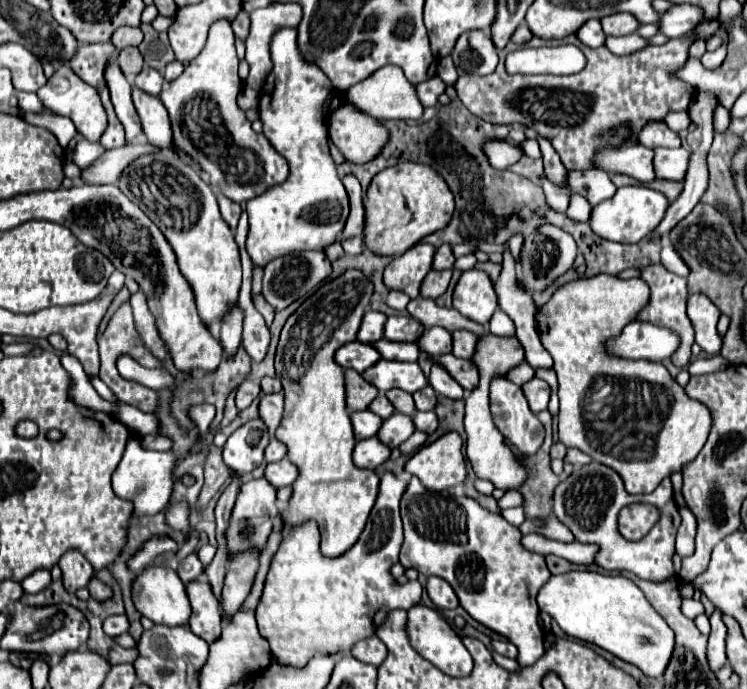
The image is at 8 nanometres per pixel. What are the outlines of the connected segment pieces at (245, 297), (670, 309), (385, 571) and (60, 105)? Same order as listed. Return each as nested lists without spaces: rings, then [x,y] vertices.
[[[244,253],[242,255],[242,269],[244,269],[244,279],[242,279],[242,289],[240,289],[240,307],[244,307],[244,335],[242,335],[242,345],[248,351],[248,355],[260,363],[266,357],[268,345],[270,345],[270,331],[262,319],[262,315],[256,311],[252,297],[250,297],[250,285],[252,285],[252,259]]]
[[[650,265],[650,267],[644,267],[642,269],[642,279],[650,285],[652,289],[652,299],[648,303],[648,307],[644,307],[644,313],[640,313],[638,319],[642,321],[650,321],[650,323],[656,323],[660,327],[668,327],[668,329],[674,329],[678,331],[680,339],[682,339],[682,345],[680,349],[676,351],[676,355],[672,355],[672,361],[674,365],[678,367],[686,367],[690,363],[690,347],[694,343],[694,327],[692,327],[692,321],[688,319],[686,315],[686,299],[688,299],[688,287],[686,287],[686,279],[684,277],[678,277],[670,271],[666,271],[662,265]]]
[[[392,473],[382,475],[380,493],[376,505],[366,521],[364,531],[358,541],[338,557],[326,557],[320,551],[320,529],[316,521],[304,521],[290,527],[270,561],[270,569],[264,581],[264,591],[256,607],[256,621],[260,635],[270,643],[270,651],[280,665],[304,667],[316,655],[342,655],[350,651],[354,643],[372,637],[378,627],[386,621],[388,613],[394,609],[410,609],[420,603],[422,585],[418,580],[400,585],[392,577],[390,569],[398,563],[398,553],[402,547],[402,519],[400,519],[400,497],[406,489],[406,481],[396,479]]]
[[[62,67],[58,69],[44,87],[40,87],[38,91],[42,103],[54,111],[56,115],[64,115],[64,117],[70,117],[78,129],[80,135],[84,135],[88,141],[100,141],[102,133],[106,131],[108,127],[108,119],[106,119],[106,111],[102,107],[102,101],[100,101],[100,95],[94,87],[90,87],[88,83],[84,83],[70,67]]]

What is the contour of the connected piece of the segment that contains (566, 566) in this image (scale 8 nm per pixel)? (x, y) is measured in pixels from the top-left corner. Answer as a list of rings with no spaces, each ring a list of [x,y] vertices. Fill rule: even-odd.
[[[546,555],[546,563],[548,563],[548,569],[550,569],[552,575],[566,573],[570,569],[598,569],[596,565],[572,565],[570,561],[566,561],[562,557],[556,557],[556,555]]]

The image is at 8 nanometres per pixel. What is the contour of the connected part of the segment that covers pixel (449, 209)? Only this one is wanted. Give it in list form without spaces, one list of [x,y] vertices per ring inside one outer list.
[[[398,163],[380,171],[366,193],[366,247],[378,255],[402,255],[420,239],[444,229],[454,213],[454,195],[444,177],[424,163]]]

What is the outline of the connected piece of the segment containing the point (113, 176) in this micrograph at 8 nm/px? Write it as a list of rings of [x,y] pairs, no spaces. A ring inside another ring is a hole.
[[[150,143],[124,145],[120,149],[110,149],[88,171],[82,171],[82,181],[84,183],[112,183],[112,185],[116,185],[122,171],[130,163],[134,163],[142,155],[160,153],[160,151],[162,151],[160,147],[154,147]]]

